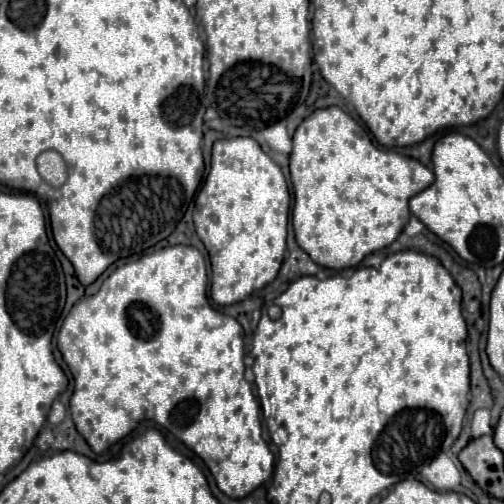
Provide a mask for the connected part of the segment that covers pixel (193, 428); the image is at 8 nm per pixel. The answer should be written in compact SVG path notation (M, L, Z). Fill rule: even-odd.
M173 245L173 247L150 249L141 255L130 256L125 264L118 266L103 281L101 289L93 297L85 297L73 305L73 309L69 311L69 315L65 317L65 321L59 329L57 347L59 347L65 363L69 365L69 371L73 373L73 379L75 379L75 389L73 389L73 395L69 401L69 409L71 409L75 427L85 437L85 441L91 445L91 449L95 453L105 451L109 445L113 445L119 439L123 439L125 435L129 435L139 421L149 419L149 421L159 423L163 429L171 431L177 439L181 439L187 447L191 447L201 459L205 459L211 475L217 481L217 487L225 495L229 495L231 499L241 499L241 497L249 495L253 489L257 489L261 483L265 483L269 477L272 477L275 457L269 449L269 445L261 437L263 429L259 415L259 403L253 397L251 385L245 379L243 327L233 317L219 313L209 305L209 301L207 301L207 267L205 267L205 259L199 253L199 249L187 247L187 245Z

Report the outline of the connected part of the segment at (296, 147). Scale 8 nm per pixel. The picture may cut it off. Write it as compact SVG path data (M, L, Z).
M339 107L315 109L309 117L305 117L299 123L293 135L289 173L295 195L293 215L291 215L295 239L299 247L315 263L331 269L355 267L369 253L391 245L411 217L409 199L419 191L423 191L425 187L429 187L435 179L433 172L419 161L415 161L413 157L373 145L365 127L359 125L355 119L351 119Z

